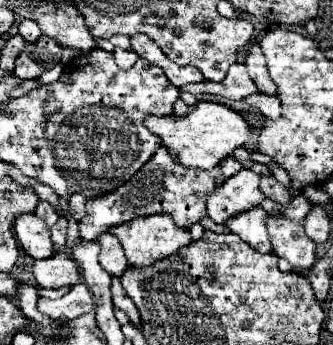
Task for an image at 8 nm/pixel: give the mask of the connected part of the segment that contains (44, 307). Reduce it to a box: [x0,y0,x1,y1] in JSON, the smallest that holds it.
[37,284,93,320]

